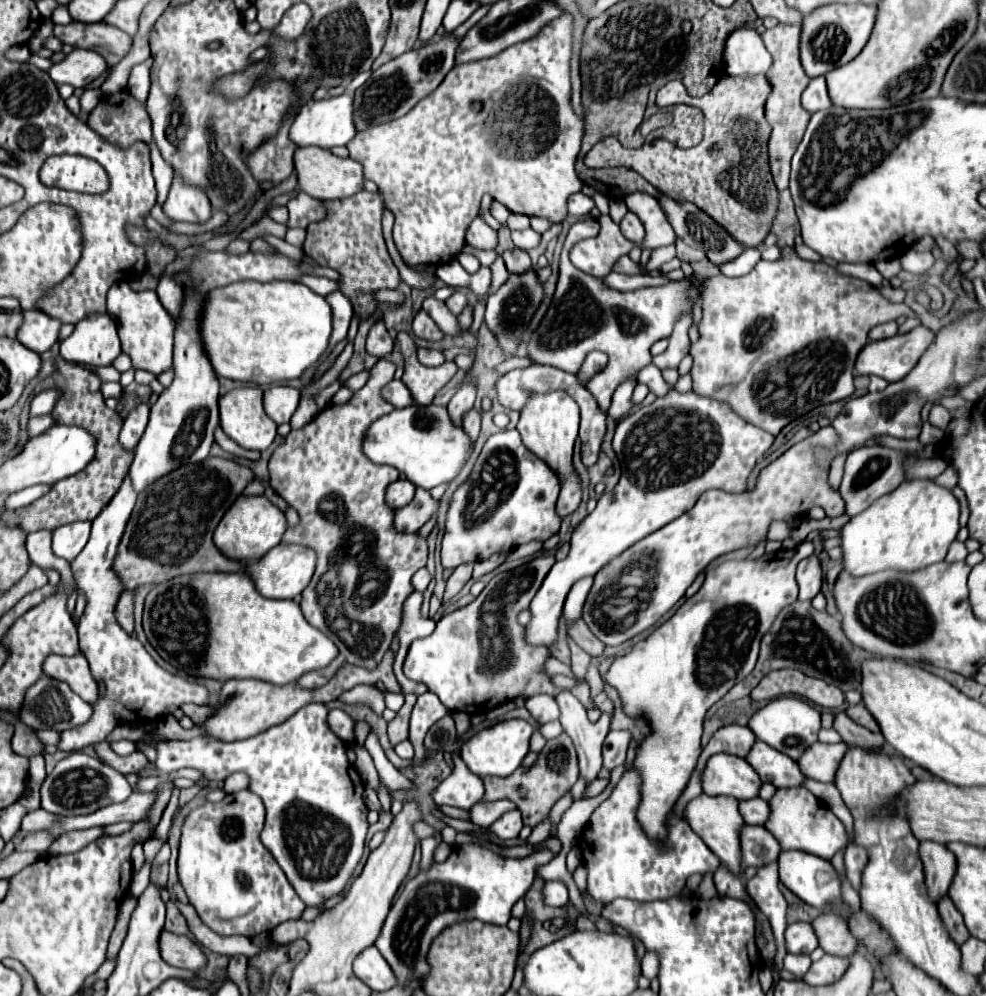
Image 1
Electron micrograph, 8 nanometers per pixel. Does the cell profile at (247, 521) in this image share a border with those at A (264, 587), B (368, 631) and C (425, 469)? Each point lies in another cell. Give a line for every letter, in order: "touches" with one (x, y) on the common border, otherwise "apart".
A: touches (264, 554)
B: touches (282, 534)
C: apart

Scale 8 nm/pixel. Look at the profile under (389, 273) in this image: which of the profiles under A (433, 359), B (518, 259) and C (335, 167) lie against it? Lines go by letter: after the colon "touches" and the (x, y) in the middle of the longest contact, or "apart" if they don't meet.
A: apart
B: apart
C: touches (343, 198)

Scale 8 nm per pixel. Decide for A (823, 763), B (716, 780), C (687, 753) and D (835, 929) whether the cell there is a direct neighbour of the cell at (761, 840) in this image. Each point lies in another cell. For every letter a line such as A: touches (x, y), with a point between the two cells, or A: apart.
A: apart
B: apart
C: apart
D: apart

